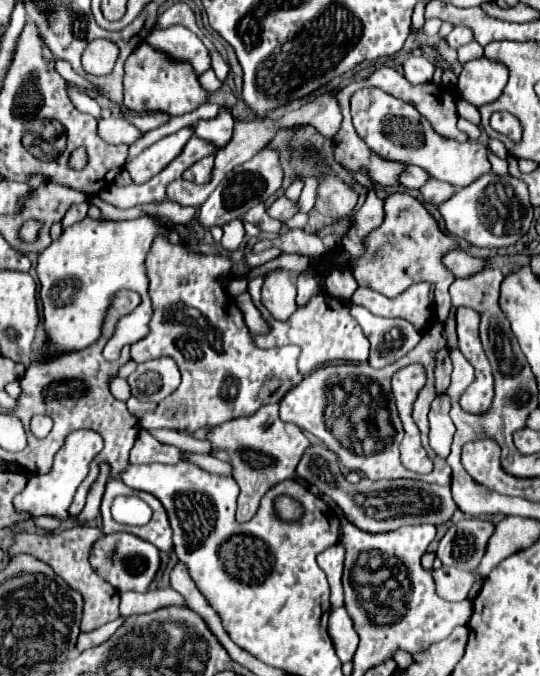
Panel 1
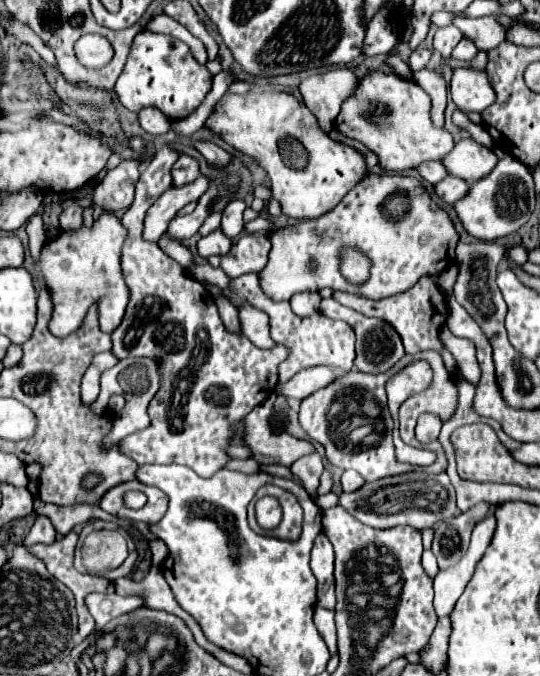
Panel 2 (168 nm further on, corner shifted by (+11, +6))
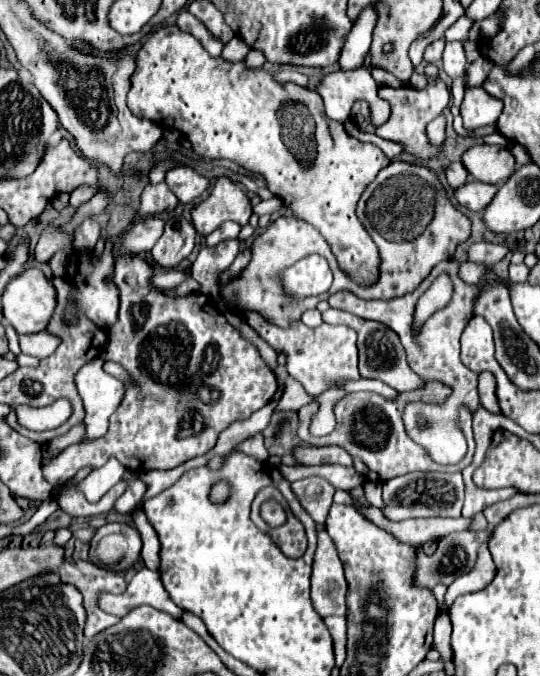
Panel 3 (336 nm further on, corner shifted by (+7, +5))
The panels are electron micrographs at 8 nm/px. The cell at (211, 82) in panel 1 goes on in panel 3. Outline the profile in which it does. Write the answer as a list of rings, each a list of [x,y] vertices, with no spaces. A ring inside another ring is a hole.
[[[234,36],[223,48],[221,56],[230,62],[242,61],[250,52],[251,48],[240,39]]]

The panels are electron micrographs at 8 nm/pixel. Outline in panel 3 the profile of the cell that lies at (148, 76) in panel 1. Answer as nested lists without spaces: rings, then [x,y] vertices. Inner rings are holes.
[[[162,25],[146,39],[136,55],[136,69],[130,83],[128,107],[134,115],[146,117],[162,129],[178,129],[186,137],[190,135],[192,149],[202,157],[230,159],[252,173],[260,173],[270,193],[280,197],[296,217],[308,221],[322,233],[342,271],[360,285],[372,285],[378,279],[378,247],[358,221],[354,209],[364,187],[390,161],[376,145],[360,143],[342,125],[326,119],[322,99],[316,91],[294,83],[278,85],[272,73],[246,69],[244,63],[228,63],[222,57],[212,59],[198,39],[180,31],[176,25]]]

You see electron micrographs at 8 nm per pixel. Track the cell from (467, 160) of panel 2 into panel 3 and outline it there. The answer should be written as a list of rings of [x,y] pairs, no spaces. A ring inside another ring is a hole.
[[[474,145],[462,155],[462,165],[466,171],[482,183],[500,185],[516,169],[516,161],[506,147],[500,145]]]

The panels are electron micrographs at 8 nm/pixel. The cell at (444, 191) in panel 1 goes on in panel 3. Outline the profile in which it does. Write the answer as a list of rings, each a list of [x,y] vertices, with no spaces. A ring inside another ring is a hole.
[[[468,181],[454,191],[454,197],[462,207],[466,207],[470,211],[482,211],[486,207],[486,203],[492,201],[494,193],[496,193],[496,185]]]

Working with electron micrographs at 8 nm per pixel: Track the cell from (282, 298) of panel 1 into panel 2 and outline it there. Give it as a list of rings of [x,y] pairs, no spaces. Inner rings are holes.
[[[368,174],[350,194],[326,216],[302,220],[276,228],[268,234],[272,244],[268,264],[260,272],[264,290],[274,300],[290,300],[298,292],[320,292],[322,288],[344,290],[372,300],[388,298],[412,288],[426,274],[440,274],[454,264],[458,232],[450,216],[430,198],[422,182],[414,176]],[[340,246],[358,246],[372,260],[372,276],[366,284],[354,286],[340,274]],[[316,258],[316,270],[308,270],[308,260]]]

